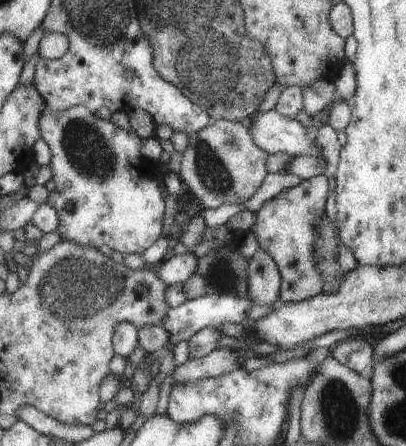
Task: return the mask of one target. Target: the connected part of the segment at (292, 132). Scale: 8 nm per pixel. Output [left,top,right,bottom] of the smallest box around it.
[249,106,325,159]

